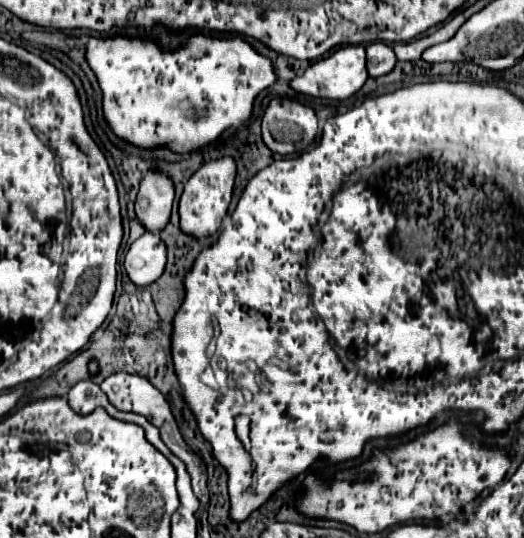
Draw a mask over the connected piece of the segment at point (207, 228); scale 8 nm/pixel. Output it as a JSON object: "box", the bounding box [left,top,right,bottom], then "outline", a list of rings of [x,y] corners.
{"box":[180,157,236,239],"outline":[[[222,157],[210,163],[204,163],[186,183],[184,193],[180,197],[180,229],[196,239],[212,237],[218,229],[222,219],[226,217],[228,205],[232,201],[232,189],[234,189],[234,177],[236,177],[236,165],[230,157]]]}

